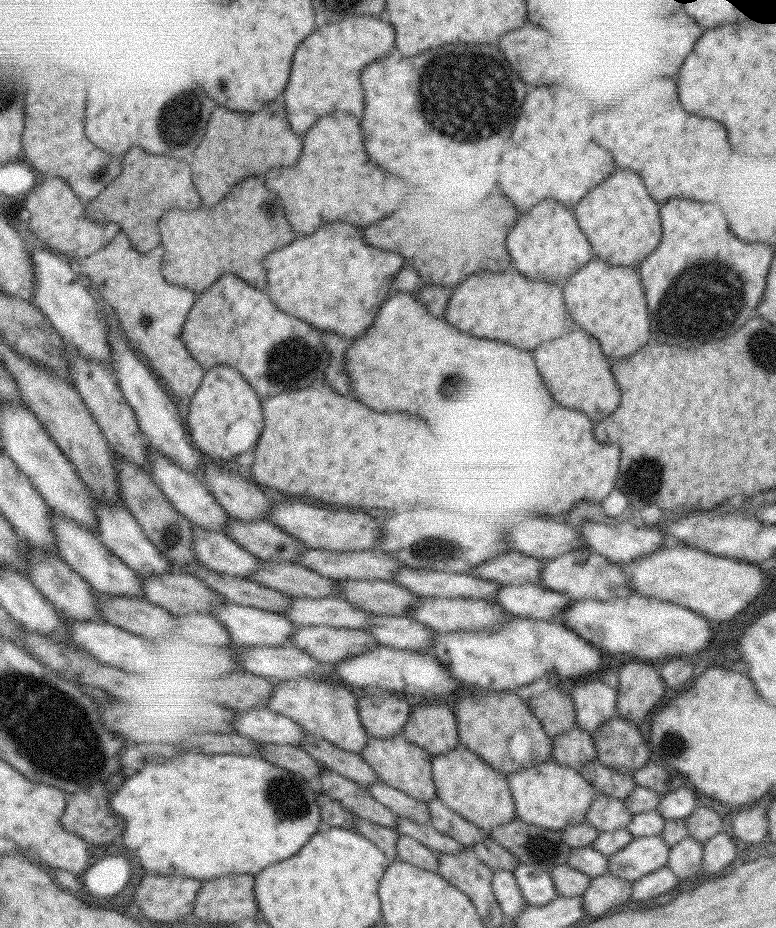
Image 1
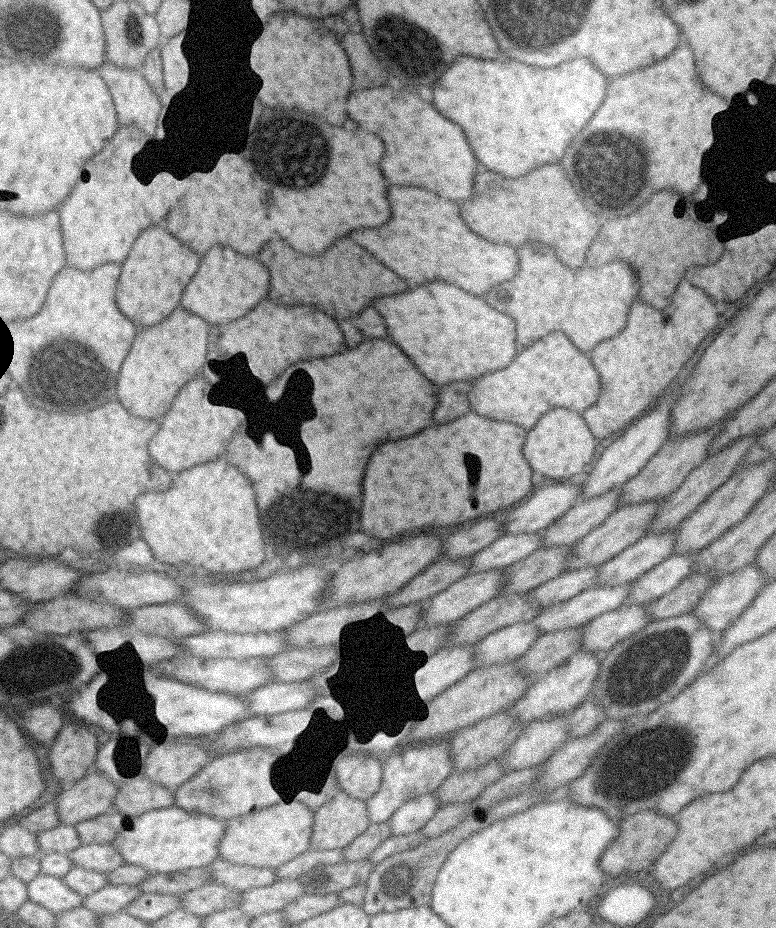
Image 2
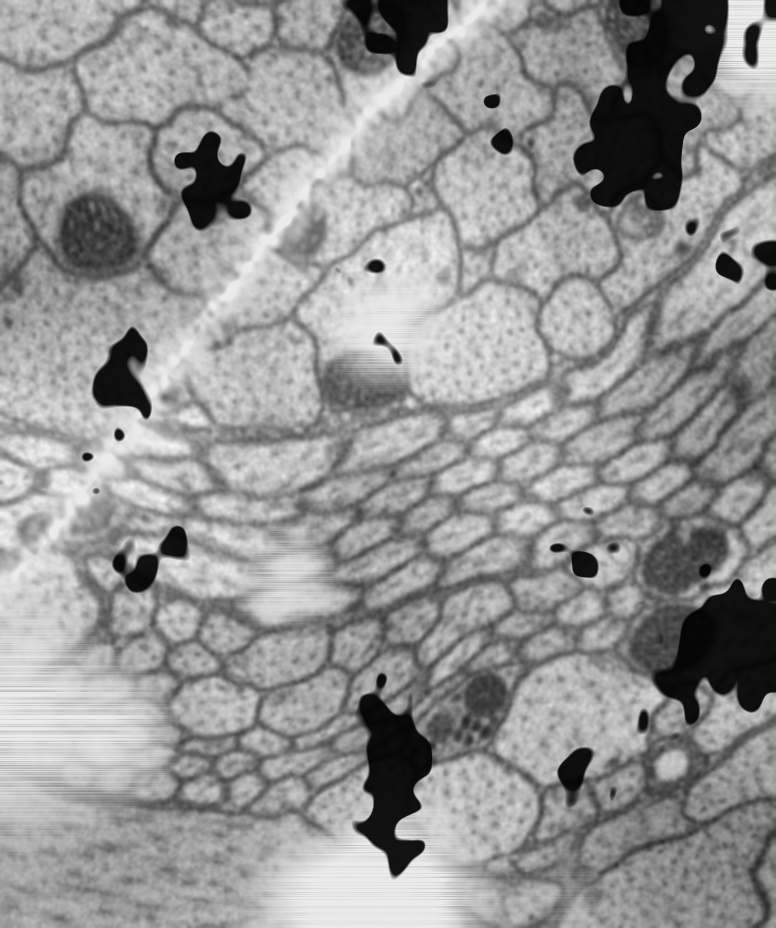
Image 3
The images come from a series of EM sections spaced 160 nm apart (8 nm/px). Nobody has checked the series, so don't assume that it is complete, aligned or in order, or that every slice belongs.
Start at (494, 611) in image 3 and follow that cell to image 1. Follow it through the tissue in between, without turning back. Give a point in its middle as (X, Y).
(329, 712)

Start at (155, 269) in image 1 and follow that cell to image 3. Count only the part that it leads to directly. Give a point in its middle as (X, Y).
(658, 226)

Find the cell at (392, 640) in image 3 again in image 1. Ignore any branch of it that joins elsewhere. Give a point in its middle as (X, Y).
(382, 717)

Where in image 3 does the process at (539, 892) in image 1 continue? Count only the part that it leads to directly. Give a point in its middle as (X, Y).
(203, 790)

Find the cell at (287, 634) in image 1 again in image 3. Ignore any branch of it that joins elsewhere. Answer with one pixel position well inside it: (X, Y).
(460, 531)

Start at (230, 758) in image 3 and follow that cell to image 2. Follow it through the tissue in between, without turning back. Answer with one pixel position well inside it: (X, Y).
(210, 899)

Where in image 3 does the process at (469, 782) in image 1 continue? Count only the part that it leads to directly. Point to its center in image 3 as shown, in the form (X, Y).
(300, 709)

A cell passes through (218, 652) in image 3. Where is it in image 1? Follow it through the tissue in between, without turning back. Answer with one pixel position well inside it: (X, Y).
(556, 713)

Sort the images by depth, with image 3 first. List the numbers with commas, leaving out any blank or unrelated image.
3, 2, 1

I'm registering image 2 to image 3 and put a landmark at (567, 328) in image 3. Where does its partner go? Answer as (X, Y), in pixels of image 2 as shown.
(549, 459)

